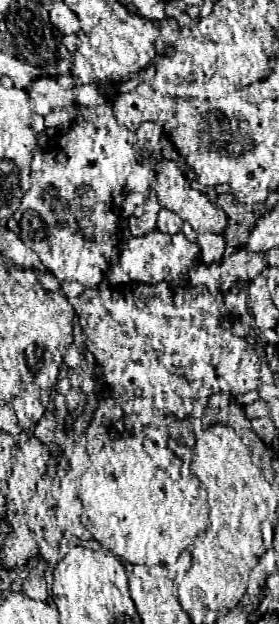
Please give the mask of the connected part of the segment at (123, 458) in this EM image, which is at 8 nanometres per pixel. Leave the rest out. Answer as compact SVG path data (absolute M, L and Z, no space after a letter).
M129 434L109 438L91 458L91 466L85 470L79 484L79 498L87 514L85 528L103 548L129 564L171 564L207 526L207 496L199 480L191 474L189 464L167 446L159 446L147 436Z

